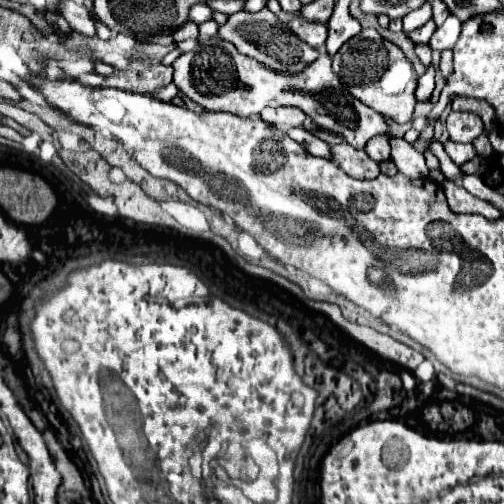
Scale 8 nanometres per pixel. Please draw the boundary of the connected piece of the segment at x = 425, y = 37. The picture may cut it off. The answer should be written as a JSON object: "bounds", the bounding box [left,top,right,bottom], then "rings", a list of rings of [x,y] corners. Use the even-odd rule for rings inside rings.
{"bounds":[406,20,436,44],"rings":[[[430,20],[430,22],[424,24],[422,28],[418,28],[418,30],[414,30],[414,32],[408,32],[406,36],[408,36],[408,40],[412,40],[414,44],[426,44],[426,42],[430,40],[430,36],[434,34],[434,30],[436,30],[434,20]]]}

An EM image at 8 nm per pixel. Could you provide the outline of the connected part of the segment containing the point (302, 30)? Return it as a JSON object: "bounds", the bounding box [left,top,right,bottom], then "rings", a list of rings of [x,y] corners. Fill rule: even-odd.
{"bounds":[288,16,328,50],"rings":[[[298,16],[296,20],[292,20],[288,24],[288,28],[306,44],[310,44],[312,48],[320,50],[328,38],[328,24],[322,22],[308,22],[302,16]]]}

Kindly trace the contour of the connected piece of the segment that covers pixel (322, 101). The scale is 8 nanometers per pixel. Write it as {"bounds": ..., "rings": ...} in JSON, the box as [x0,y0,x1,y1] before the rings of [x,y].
{"bounds":[174,36,430,178],"rings":[[[214,36],[200,42],[192,52],[180,54],[174,62],[174,84],[182,90],[190,100],[200,104],[210,112],[228,112],[240,118],[248,118],[252,114],[260,114],[266,106],[294,106],[300,108],[306,116],[310,116],[322,130],[340,134],[354,148],[364,148],[366,142],[374,136],[388,136],[392,146],[392,162],[396,168],[408,178],[426,178],[430,170],[426,168],[424,156],[416,152],[404,138],[396,138],[386,124],[386,118],[352,98],[348,90],[342,86],[340,78],[332,70],[332,58],[322,50],[318,60],[314,60],[300,74],[274,72],[254,58],[244,56],[230,42]]]}

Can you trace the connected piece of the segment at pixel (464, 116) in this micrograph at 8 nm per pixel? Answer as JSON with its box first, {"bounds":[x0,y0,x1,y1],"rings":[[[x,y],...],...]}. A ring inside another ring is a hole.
{"bounds":[446,112,484,142],"rings":[[[450,112],[446,120],[450,140],[456,142],[474,142],[484,132],[484,122],[478,114],[472,112]]]}

